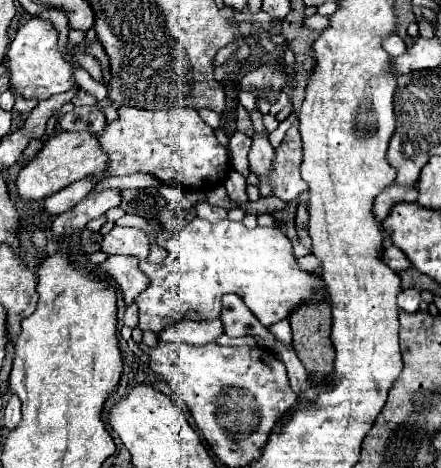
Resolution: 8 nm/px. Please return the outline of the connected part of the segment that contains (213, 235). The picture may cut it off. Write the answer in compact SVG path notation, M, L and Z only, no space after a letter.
M194 219L180 231L158 231L158 247L166 251L160 263L150 263L150 235L134 227L114 227L104 235L102 249L108 255L136 255L140 269L148 275L150 285L136 297L140 311L140 329L160 333L178 323L186 311L196 311L204 321L218 319L222 295L238 295L262 325L270 327L290 317L304 303L326 301L328 289L322 277L300 269L290 239L278 227L246 229L238 221L224 219L210 225L204 219Z

